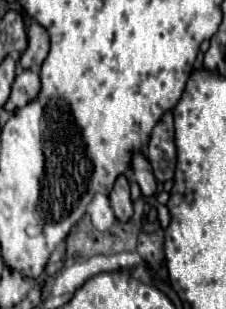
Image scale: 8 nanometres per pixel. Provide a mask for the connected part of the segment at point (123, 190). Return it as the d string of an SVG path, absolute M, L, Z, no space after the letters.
M119 176L119 180L115 182L115 186L109 194L109 200L111 200L111 208L115 212L115 218L119 222L129 222L129 218L133 216L133 202L129 196L129 182L125 176Z

